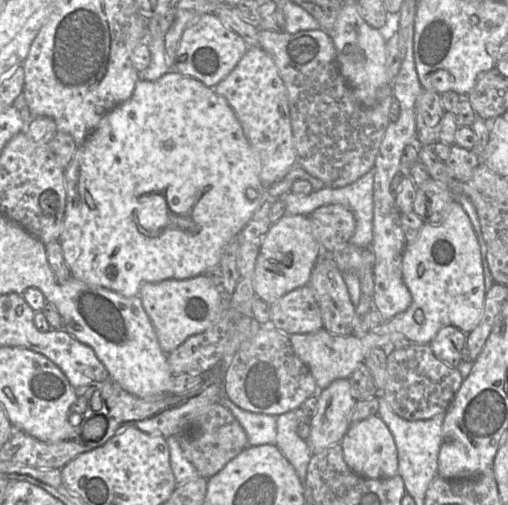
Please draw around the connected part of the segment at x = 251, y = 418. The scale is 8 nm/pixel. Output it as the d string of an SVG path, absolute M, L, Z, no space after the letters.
M226 396L222 398L221 403L231 411L244 429L250 447L265 444L276 445L277 416L243 410Z

